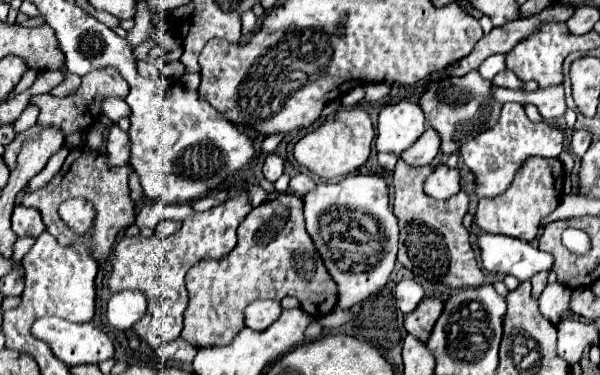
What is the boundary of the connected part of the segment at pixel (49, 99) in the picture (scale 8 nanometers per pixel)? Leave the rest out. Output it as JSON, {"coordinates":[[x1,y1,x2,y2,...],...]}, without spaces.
{"coordinates":[[104,67,104,69,90,71,88,75,84,75,82,77,82,85,76,89,76,93,72,93,68,97,52,97,50,93,36,95,32,99,32,103,40,107,38,123,44,123,48,127,56,125,56,127,60,127,68,135,68,133,74,133,76,129,88,129,96,121,96,117,100,115,100,103,104,99,108,99,108,97,124,99,126,95,128,95,128,83,122,79,118,69]]}

